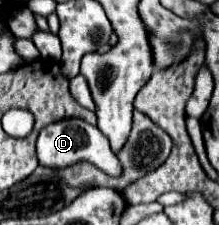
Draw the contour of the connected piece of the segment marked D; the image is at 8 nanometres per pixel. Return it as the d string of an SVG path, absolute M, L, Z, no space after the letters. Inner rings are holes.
M67 119L67 121L57 121L41 129L37 137L37 159L39 165L49 167L49 169L65 169L77 163L93 163L101 171L105 171L109 177L121 177L123 169L115 153L111 153L107 137L99 133L97 127L81 121L81 119Z

